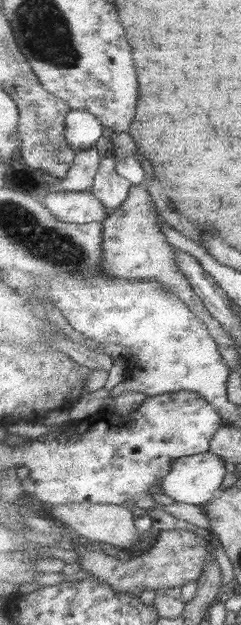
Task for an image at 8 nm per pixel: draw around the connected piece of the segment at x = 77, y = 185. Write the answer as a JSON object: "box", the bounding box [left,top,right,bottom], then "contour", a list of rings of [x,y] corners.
{"box":[40,147,102,199],"contour":[[[95,147],[89,150],[79,150],[67,177],[59,182],[59,186],[53,184],[51,188],[47,188],[44,193],[40,194],[40,199],[49,192],[89,191],[93,187],[102,160],[99,150],[96,150]]]}

